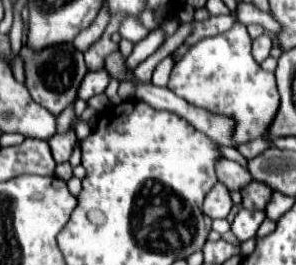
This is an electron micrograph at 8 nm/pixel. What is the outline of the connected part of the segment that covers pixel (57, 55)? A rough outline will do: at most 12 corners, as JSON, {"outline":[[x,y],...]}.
{"outline":[[72,42],[24,44],[26,88],[60,114],[76,100],[86,68]]}

